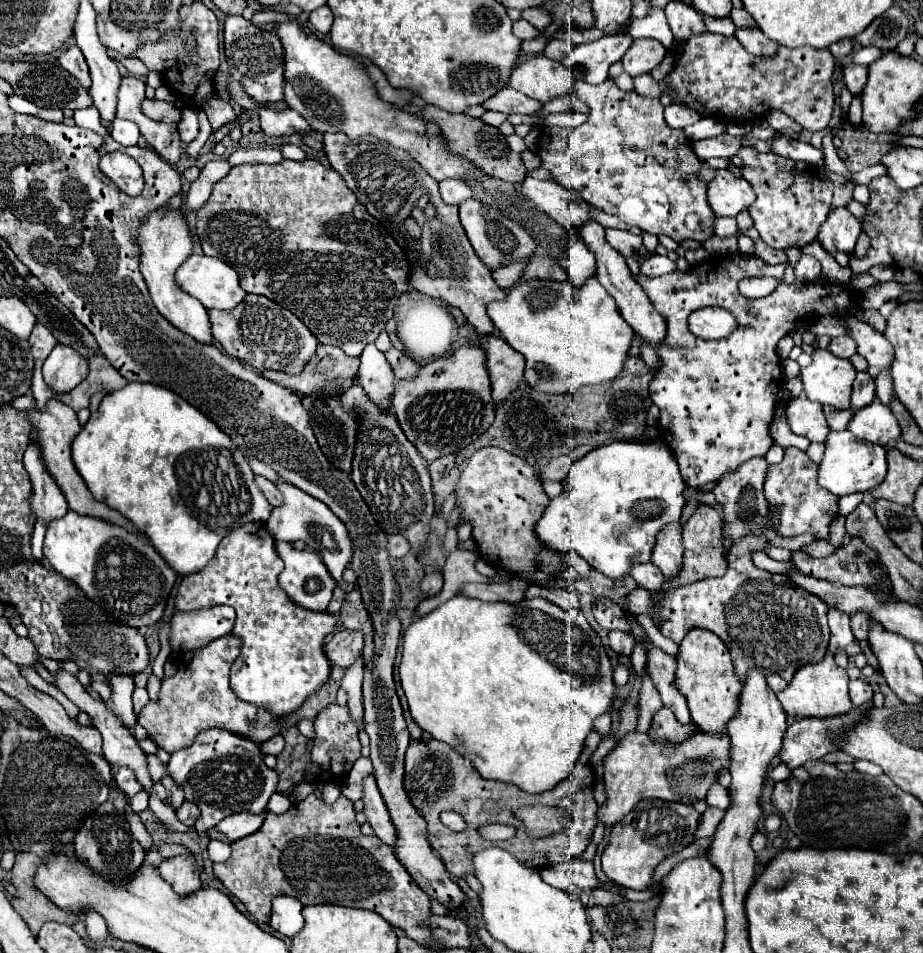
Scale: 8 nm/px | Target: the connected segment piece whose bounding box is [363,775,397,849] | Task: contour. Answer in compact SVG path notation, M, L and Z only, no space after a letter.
M369 775L363 779L363 787L365 787L365 795L363 795L363 801L365 801L365 809L363 813L367 815L367 821L371 823L375 835L389 847L397 847L397 829L395 829L395 823L389 815L389 809L379 793L379 787L375 783L375 777Z

